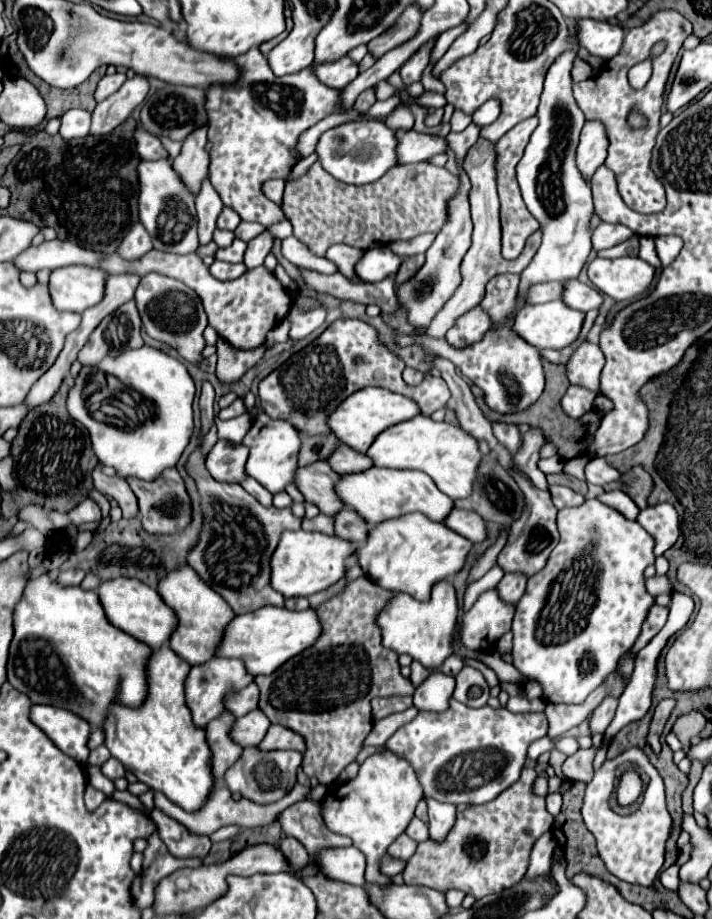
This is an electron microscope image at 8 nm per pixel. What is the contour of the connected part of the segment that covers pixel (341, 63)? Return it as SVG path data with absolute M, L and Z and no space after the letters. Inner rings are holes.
M343 57L339 61L333 61L327 65L317 65L317 67L313 67L313 71L319 77L319 81L323 81L325 85L329 85L333 89L347 87L359 75L357 63L349 57Z

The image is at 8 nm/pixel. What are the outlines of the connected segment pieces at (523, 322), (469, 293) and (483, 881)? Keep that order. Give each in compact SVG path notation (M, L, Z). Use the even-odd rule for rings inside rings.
M549 301L543 305L525 305L519 311L519 317L515 317L513 329L537 349L563 349L577 341L583 321L585 315L581 311L569 309L567 305L563 305L563 301Z
M479 139L469 151L467 157L463 161L463 171L467 173L467 177L471 179L471 193L469 193L469 203L471 203L471 219L473 219L473 241L471 247L467 251L467 255L463 257L461 263L461 275L463 275L463 283L461 287L453 293L453 297L447 301L447 305L443 305L443 309L433 317L427 335L434 338L444 338L447 329L455 323L455 319L463 313L467 313L469 309L473 309L475 305L479 305L483 301L485 295L485 285L491 277L495 277L497 273L516 273L529 265L529 261L533 259L535 251L541 245L541 228L531 235L522 251L521 257L517 257L515 261L507 261L501 255L501 229L499 229L499 199L497 199L497 169L495 169L495 161L497 161L497 153L495 153L495 145L487 139Z
M525 767L511 789L505 789L487 805L471 805L457 813L451 833L439 843L431 837L419 843L415 855L407 861L403 879L407 885L425 885L437 891L459 889L475 899L499 893L521 881L527 873L535 841L551 829L553 815L545 809L545 797L533 791L537 771Z

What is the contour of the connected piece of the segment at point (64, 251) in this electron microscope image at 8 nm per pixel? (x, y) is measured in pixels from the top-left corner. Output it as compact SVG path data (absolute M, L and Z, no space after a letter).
M43 241L37 247L25 249L19 257L15 257L15 265L19 271L33 271L39 269L57 269L68 265L91 265L97 267L101 255L87 251L71 241Z

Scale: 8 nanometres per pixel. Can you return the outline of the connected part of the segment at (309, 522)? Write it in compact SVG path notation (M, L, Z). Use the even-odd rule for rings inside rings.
M319 513L317 517L313 519L303 519L303 529L305 531L319 531L319 533L325 533L325 535L331 535L333 533L333 517L329 515L323 515Z

